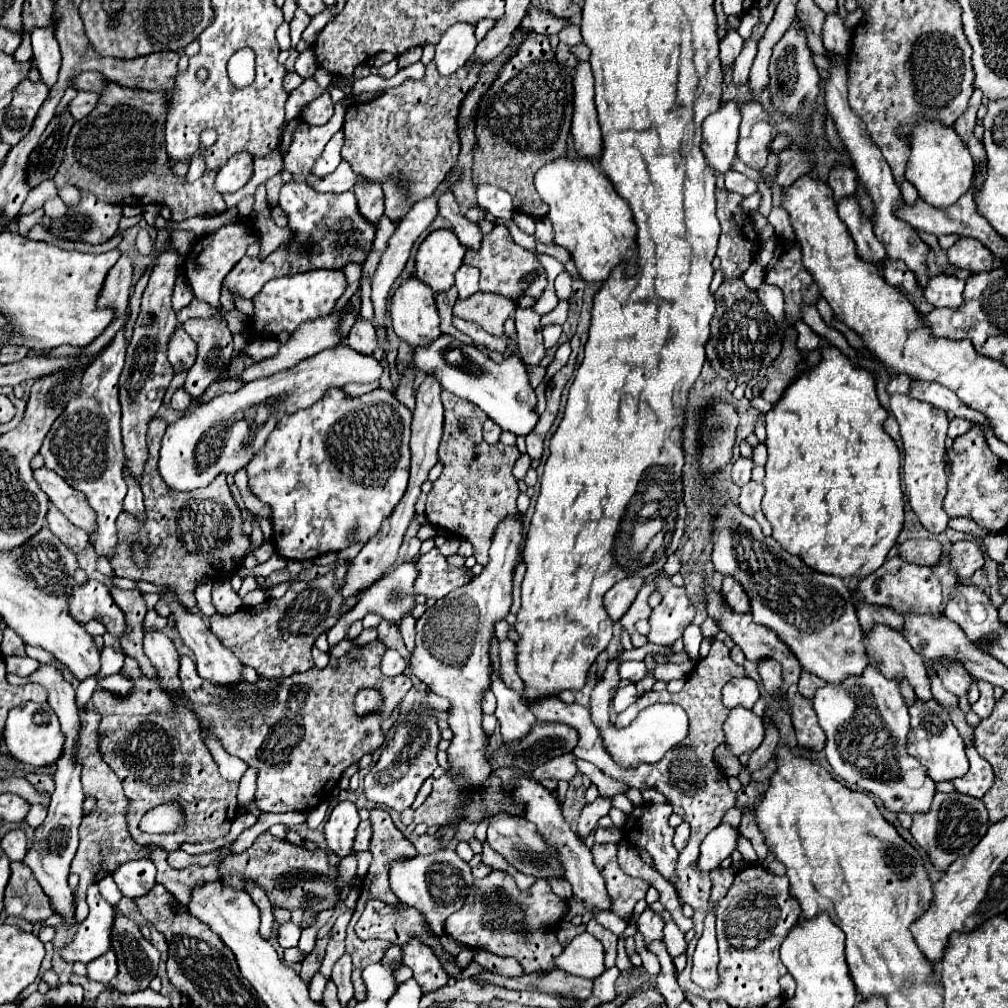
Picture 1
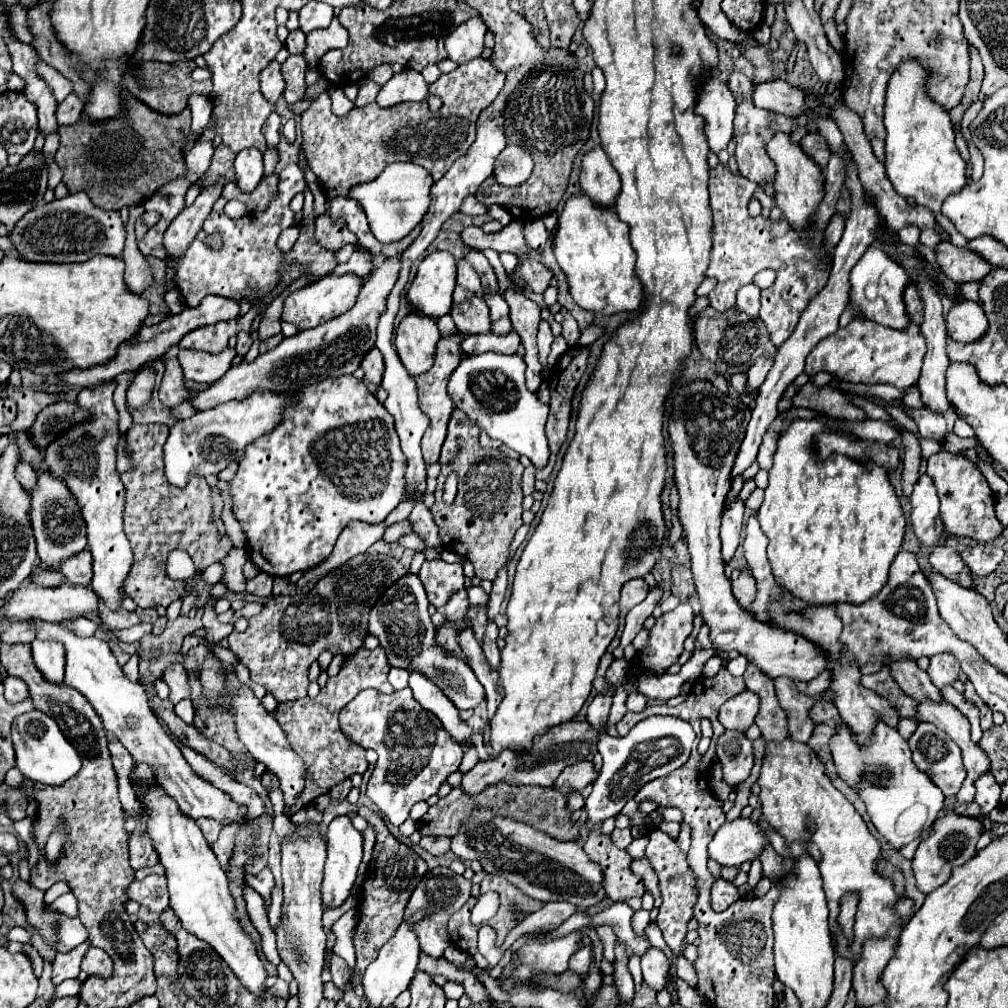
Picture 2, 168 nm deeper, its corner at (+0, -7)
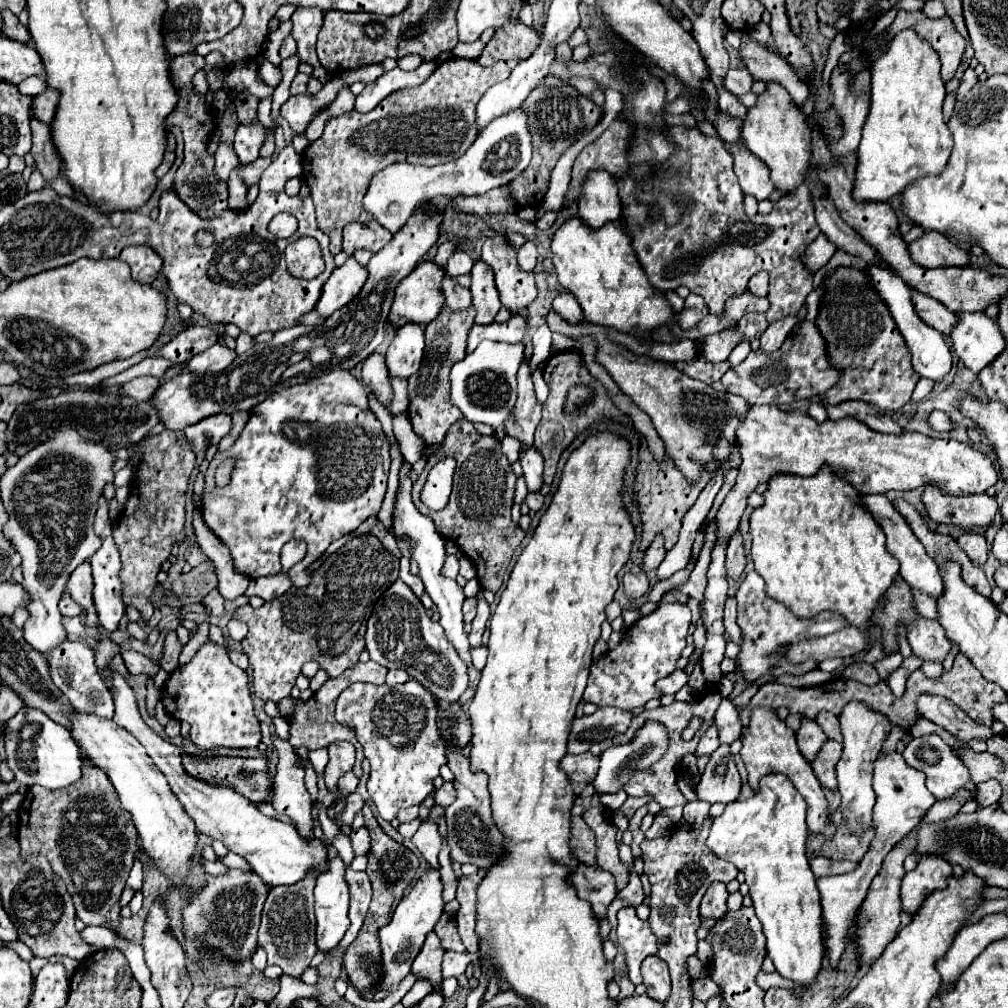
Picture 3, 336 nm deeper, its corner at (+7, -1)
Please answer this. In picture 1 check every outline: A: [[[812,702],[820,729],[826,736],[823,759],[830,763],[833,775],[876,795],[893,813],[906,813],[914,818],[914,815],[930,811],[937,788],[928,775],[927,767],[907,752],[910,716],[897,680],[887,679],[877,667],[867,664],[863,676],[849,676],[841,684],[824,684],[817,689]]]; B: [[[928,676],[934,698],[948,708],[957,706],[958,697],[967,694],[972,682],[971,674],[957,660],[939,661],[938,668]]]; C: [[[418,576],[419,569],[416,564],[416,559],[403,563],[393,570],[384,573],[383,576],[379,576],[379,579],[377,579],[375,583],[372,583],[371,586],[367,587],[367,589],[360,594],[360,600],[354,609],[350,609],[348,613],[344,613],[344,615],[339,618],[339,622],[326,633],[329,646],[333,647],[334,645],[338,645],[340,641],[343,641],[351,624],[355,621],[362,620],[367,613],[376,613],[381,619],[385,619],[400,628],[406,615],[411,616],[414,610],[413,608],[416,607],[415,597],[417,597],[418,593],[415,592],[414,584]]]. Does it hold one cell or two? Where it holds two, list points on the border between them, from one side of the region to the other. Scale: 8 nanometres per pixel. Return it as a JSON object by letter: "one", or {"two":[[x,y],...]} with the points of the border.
{"A":"one","B":{"two":[[936,669],[937,676],[942,684],[957,697]]},"C":"one"}

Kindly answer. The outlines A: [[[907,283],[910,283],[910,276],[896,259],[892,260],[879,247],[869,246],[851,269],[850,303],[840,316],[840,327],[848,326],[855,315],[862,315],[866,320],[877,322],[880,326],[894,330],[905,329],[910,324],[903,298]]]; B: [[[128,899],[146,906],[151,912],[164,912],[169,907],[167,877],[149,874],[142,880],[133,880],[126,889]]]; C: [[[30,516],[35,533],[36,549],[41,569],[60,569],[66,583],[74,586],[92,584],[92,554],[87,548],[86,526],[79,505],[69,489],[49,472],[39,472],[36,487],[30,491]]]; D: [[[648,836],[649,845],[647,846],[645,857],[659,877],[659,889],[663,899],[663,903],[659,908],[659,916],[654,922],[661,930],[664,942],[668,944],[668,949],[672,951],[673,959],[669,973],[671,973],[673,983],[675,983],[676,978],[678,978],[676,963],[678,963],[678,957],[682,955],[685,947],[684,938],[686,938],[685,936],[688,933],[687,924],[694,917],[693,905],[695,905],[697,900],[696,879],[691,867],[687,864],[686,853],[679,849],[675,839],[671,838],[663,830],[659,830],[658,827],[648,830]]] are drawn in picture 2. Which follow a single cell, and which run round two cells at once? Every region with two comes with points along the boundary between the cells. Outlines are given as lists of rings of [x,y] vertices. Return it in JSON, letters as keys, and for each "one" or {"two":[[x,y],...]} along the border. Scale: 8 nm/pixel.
{"A":"one","B":"one","C":{"two":[[86,549],[67,556],[59,564],[60,568]]},"D":"one"}

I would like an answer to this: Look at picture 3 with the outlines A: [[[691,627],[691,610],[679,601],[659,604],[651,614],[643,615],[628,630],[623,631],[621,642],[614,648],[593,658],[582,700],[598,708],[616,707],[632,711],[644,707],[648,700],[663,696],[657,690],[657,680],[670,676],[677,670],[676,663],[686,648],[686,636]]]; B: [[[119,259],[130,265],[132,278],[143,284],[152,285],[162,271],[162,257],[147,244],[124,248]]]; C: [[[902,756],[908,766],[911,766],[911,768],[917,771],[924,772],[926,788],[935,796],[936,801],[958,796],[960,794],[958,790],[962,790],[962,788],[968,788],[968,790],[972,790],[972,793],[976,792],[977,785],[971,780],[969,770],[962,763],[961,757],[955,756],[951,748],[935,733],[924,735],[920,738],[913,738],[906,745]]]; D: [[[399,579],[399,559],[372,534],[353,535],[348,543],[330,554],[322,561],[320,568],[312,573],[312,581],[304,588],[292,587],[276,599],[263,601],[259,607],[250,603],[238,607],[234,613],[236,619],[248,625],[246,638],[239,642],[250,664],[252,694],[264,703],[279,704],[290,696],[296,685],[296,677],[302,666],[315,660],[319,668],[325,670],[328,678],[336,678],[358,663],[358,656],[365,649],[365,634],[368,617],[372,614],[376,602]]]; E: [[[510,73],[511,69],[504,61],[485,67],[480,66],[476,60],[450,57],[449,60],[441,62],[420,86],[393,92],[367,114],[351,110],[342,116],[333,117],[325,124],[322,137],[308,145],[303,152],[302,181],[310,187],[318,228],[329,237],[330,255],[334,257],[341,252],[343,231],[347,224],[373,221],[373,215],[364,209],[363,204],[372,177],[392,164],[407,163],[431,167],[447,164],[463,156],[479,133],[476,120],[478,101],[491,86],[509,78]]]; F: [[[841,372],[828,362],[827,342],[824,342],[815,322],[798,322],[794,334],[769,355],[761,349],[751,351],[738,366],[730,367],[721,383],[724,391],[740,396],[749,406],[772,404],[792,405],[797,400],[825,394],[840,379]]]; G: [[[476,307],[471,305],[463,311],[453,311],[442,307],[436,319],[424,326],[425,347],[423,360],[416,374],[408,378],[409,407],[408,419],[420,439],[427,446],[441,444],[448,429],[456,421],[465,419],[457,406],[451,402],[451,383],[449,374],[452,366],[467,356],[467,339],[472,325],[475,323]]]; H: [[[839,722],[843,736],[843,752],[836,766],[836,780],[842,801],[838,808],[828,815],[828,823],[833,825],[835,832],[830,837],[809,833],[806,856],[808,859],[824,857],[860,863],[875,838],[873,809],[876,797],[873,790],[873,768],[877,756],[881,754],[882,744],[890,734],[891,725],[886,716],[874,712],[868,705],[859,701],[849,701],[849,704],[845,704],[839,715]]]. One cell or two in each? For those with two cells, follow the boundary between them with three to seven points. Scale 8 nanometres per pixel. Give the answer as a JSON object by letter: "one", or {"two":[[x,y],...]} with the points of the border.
{"A":"one","B":"one","C":"one","D":"one","E":"one","F":"one","G":"one","H":"one"}

